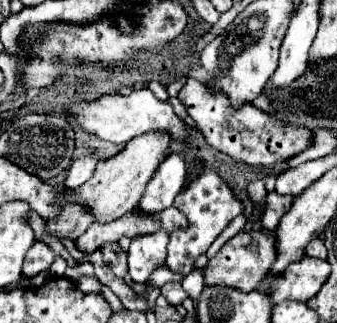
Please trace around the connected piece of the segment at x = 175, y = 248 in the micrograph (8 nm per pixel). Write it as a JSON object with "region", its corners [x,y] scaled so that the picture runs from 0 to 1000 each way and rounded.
{"region":[[[608,511],[596,542],[579,548],[573,560],[561,560],[537,598],[519,610],[513,628],[549,672],[555,672],[555,703],[531,703],[507,721],[507,746],[501,746],[501,789],[490,820],[501,833],[513,833],[513,845],[531,845],[543,858],[555,858],[573,833],[579,833],[579,808],[591,789],[602,789],[626,752],[662,721],[662,709],[674,709],[674,697],[703,672],[727,659],[727,635],[721,622],[691,598],[685,573],[650,542],[644,523]]]}

